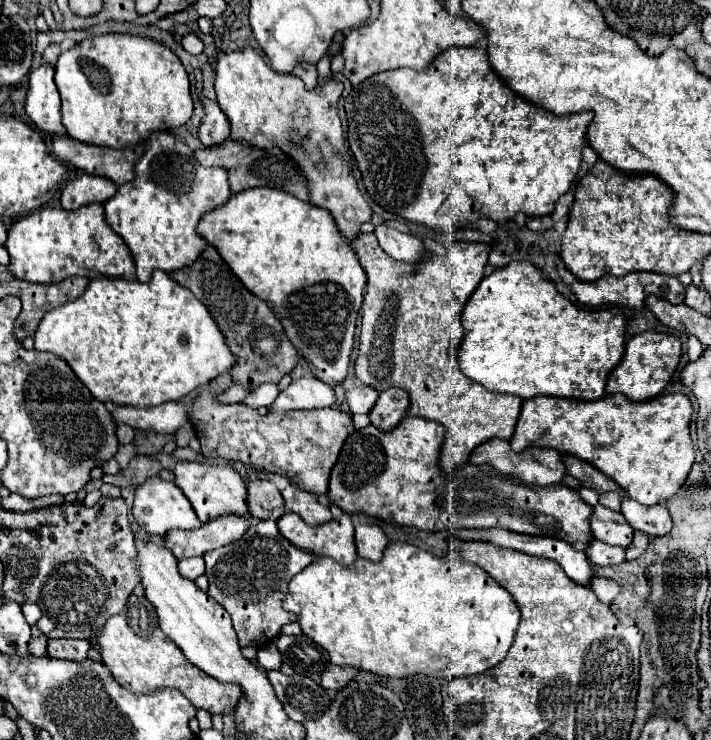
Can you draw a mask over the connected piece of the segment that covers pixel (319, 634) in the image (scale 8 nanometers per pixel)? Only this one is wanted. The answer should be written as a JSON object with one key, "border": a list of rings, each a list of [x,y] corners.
{"border":[[[286,512],[278,520],[278,528],[296,548],[318,556],[314,564],[292,578],[284,608],[298,616],[302,632],[330,654],[332,664],[352,666],[388,678],[428,674],[450,680],[486,672],[506,658],[520,622],[520,610],[512,594],[476,564],[444,560],[406,542],[390,544],[380,562],[362,560],[356,554],[354,524],[348,514],[342,514],[340,520],[330,520],[312,528],[304,524],[300,516]]]}

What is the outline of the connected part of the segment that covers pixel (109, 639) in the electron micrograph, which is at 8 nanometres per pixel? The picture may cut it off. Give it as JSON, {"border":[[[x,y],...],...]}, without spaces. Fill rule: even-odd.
{"border":[[[130,596],[126,608],[106,622],[93,646],[116,682],[134,694],[152,694],[156,690],[174,688],[192,700],[194,708],[204,708],[210,714],[230,714],[242,698],[238,684],[222,684],[186,660],[180,648],[160,630],[156,610],[146,598]]]}

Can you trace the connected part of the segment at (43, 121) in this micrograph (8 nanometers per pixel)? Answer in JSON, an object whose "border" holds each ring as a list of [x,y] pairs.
{"border":[[[48,64],[30,72],[26,114],[42,132],[68,136],[60,122],[60,94],[54,84],[54,68]]]}

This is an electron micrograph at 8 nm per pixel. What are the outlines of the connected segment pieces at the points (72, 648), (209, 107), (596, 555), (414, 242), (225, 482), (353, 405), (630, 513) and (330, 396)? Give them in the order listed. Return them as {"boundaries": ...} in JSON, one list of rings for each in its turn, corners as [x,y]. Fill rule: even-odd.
{"boundaries":[[[[48,640],[48,656],[50,658],[64,658],[64,660],[84,660],[88,654],[90,642],[88,640]]],[[[198,90],[198,96],[202,100],[202,106],[204,106],[204,118],[202,118],[202,124],[198,128],[198,138],[200,142],[210,148],[210,146],[220,146],[224,144],[226,140],[230,140],[230,122],[228,118],[224,116],[224,112],[220,110],[218,102],[210,102],[202,96],[202,92]]],[[[592,540],[586,552],[588,552],[588,560],[592,560],[594,566],[616,566],[626,562],[624,548],[612,548],[608,544],[600,544],[600,540]]],[[[386,224],[376,226],[374,234],[376,234],[382,250],[388,256],[392,256],[394,260],[414,264],[414,262],[420,262],[424,258],[426,246],[424,246],[424,242],[420,238],[416,238],[412,234],[402,234],[402,232],[394,230],[394,228],[388,228]]],[[[184,462],[184,464],[176,464],[174,474],[176,474],[176,486],[182,488],[182,492],[190,500],[190,504],[196,510],[202,524],[216,520],[220,516],[228,516],[228,514],[250,516],[248,506],[246,506],[246,484],[232,466]]],[[[358,386],[346,394],[346,402],[354,414],[356,412],[368,414],[374,408],[376,400],[378,400],[378,392],[374,388],[368,388],[368,386]]],[[[624,498],[622,500],[622,514],[634,530],[640,530],[640,532],[648,534],[650,538],[668,534],[670,526],[672,526],[670,514],[668,514],[666,506],[662,506],[662,504],[648,508],[632,498]]],[[[300,378],[292,382],[272,402],[268,412],[290,412],[290,410],[312,410],[326,408],[336,402],[334,390],[318,378]]]]}

